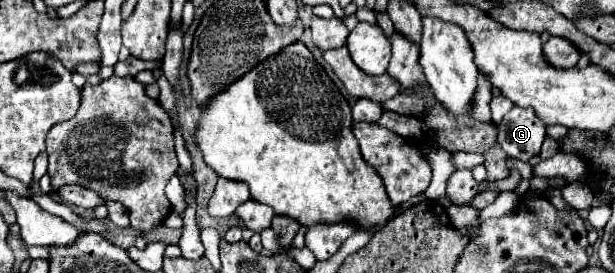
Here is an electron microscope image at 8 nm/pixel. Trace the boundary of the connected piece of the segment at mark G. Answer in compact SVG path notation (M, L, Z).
M514 106L498 124L498 144L508 156L528 162L540 154L546 138L546 124L534 114L532 108Z

